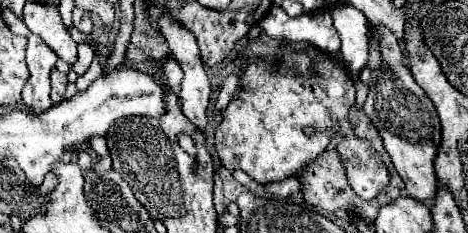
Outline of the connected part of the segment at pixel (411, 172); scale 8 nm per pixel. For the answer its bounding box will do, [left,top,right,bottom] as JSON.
[363,25,441,201]

